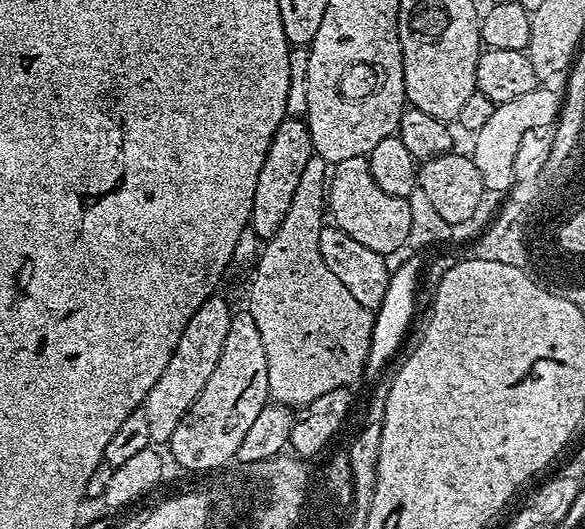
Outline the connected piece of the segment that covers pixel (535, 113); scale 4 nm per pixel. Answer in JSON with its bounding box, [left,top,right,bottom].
[471,85,562,192]

